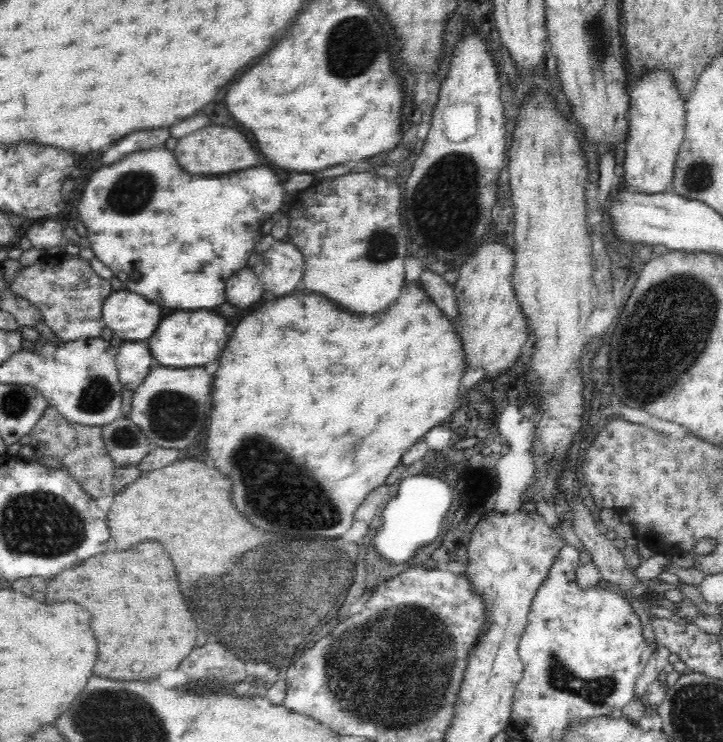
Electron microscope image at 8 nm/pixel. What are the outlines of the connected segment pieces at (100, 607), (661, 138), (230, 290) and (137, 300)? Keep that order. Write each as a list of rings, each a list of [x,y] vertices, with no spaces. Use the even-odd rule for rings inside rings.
[[[142,542],[140,546],[134,546],[124,552],[110,552],[90,558],[48,581],[46,602],[76,600],[76,604],[90,610],[92,618],[98,618],[98,662],[94,666],[94,674],[100,674],[100,678],[156,678],[158,668],[160,672],[162,668],[176,670],[196,646],[196,624],[190,616],[184,596],[178,590],[174,564],[164,552],[164,548],[156,544],[158,542]]]
[[[664,70],[648,72],[634,79],[629,85],[628,130],[625,142],[624,181],[633,193],[659,194],[671,190],[676,159],[685,133],[685,102],[678,94],[678,86]]]
[[[252,268],[242,269],[226,282],[226,298],[232,306],[248,308],[266,296]]]
[[[125,289],[104,299],[101,311],[105,326],[121,340],[148,340],[162,320],[160,306]]]

